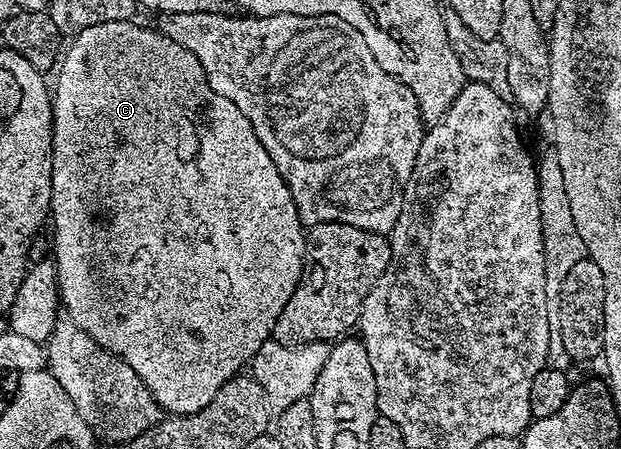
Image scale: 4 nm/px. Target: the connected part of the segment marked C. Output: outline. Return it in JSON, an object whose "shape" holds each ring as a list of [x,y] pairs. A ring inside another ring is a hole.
{"shape":[[[116,21],[110,25],[87,27],[70,40],[73,41],[70,45],[68,42],[67,48],[60,58],[59,68],[56,70],[56,73],[58,72],[57,89],[55,85],[55,92],[52,94],[53,166],[51,167],[51,203],[49,204],[51,225],[53,221],[51,257],[57,266],[57,289],[64,312],[69,313],[71,319],[75,319],[77,326],[83,331],[87,331],[87,335],[91,335],[91,339],[95,339],[95,343],[99,343],[99,347],[103,347],[107,352],[114,353],[119,359],[123,359],[123,363],[127,363],[131,367],[131,371],[135,371],[135,375],[139,375],[139,379],[143,379],[147,391],[151,391],[151,395],[158,401],[166,414],[187,417],[190,413],[203,411],[203,407],[207,407],[207,403],[211,403],[211,399],[215,399],[215,395],[223,387],[223,383],[238,376],[244,370],[241,368],[244,365],[246,368],[252,362],[259,347],[263,347],[263,343],[270,340],[275,323],[279,319],[283,307],[287,307],[287,299],[291,299],[301,278],[301,269],[305,266],[306,234],[303,232],[300,219],[297,218],[297,208],[291,199],[291,191],[287,187],[283,175],[279,175],[275,163],[271,163],[271,155],[267,155],[267,147],[263,147],[263,143],[259,143],[259,135],[255,135],[255,127],[251,127],[247,115],[243,115],[243,111],[239,111],[239,107],[235,107],[235,103],[231,103],[231,99],[223,99],[223,95],[214,91],[199,59],[195,59],[195,55],[191,55],[191,51],[187,51],[187,47],[167,39],[156,28],[144,29],[143,26],[137,24],[133,21]]]}

